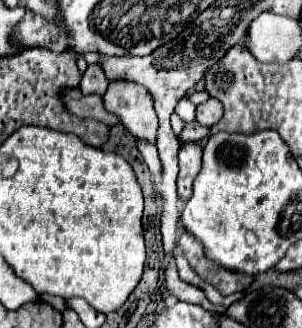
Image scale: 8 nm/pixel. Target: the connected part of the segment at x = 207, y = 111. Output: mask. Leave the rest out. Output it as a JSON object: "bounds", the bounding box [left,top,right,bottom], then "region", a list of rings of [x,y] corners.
{"bounds":[197,99,223,127],"region":[[[207,99],[205,103],[197,105],[197,121],[205,127],[211,127],[213,123],[217,123],[223,117],[223,105],[217,99]]]}

